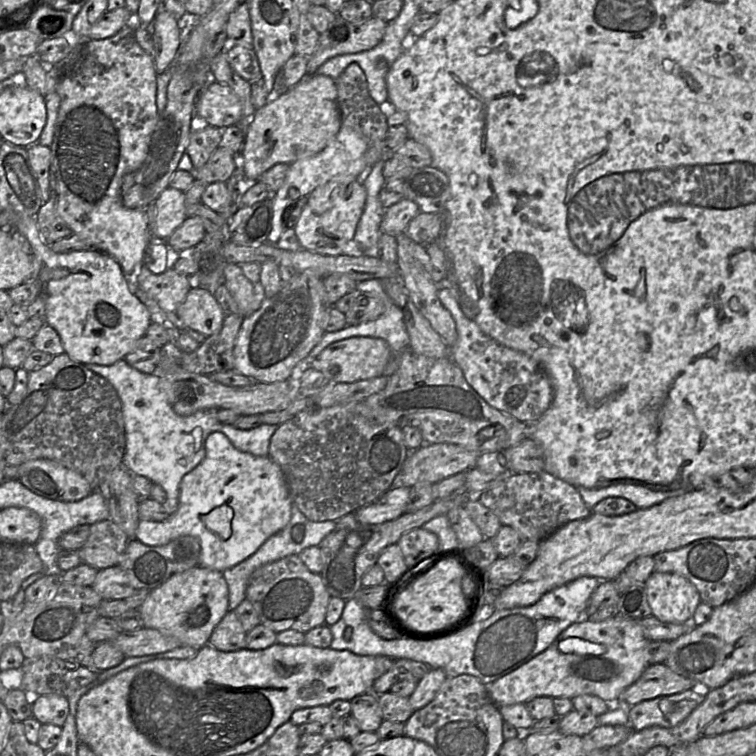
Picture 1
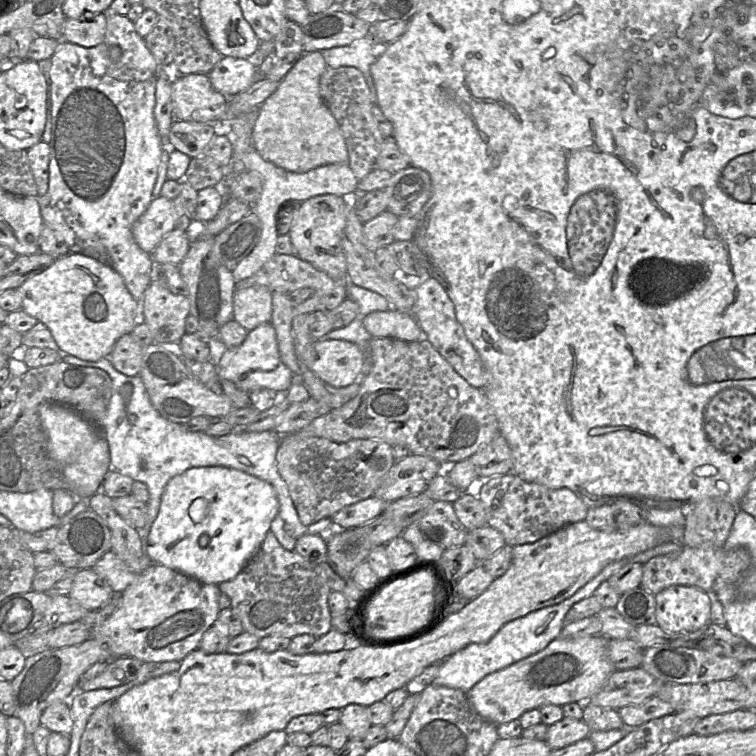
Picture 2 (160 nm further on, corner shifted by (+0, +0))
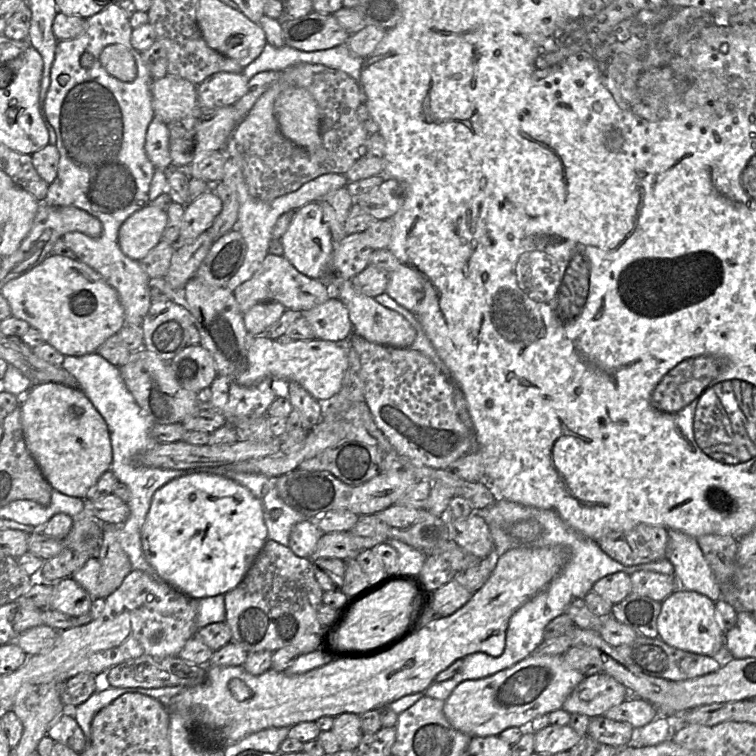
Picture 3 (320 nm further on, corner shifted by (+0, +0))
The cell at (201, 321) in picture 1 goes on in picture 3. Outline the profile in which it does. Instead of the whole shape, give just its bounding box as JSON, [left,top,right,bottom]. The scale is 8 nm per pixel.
[235,336,348,404]

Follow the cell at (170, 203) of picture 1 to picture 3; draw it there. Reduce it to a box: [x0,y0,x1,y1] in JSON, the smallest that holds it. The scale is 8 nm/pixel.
[118,206,166,261]

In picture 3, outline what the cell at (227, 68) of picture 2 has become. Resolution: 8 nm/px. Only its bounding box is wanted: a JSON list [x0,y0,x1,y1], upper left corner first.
[197,72,249,111]

